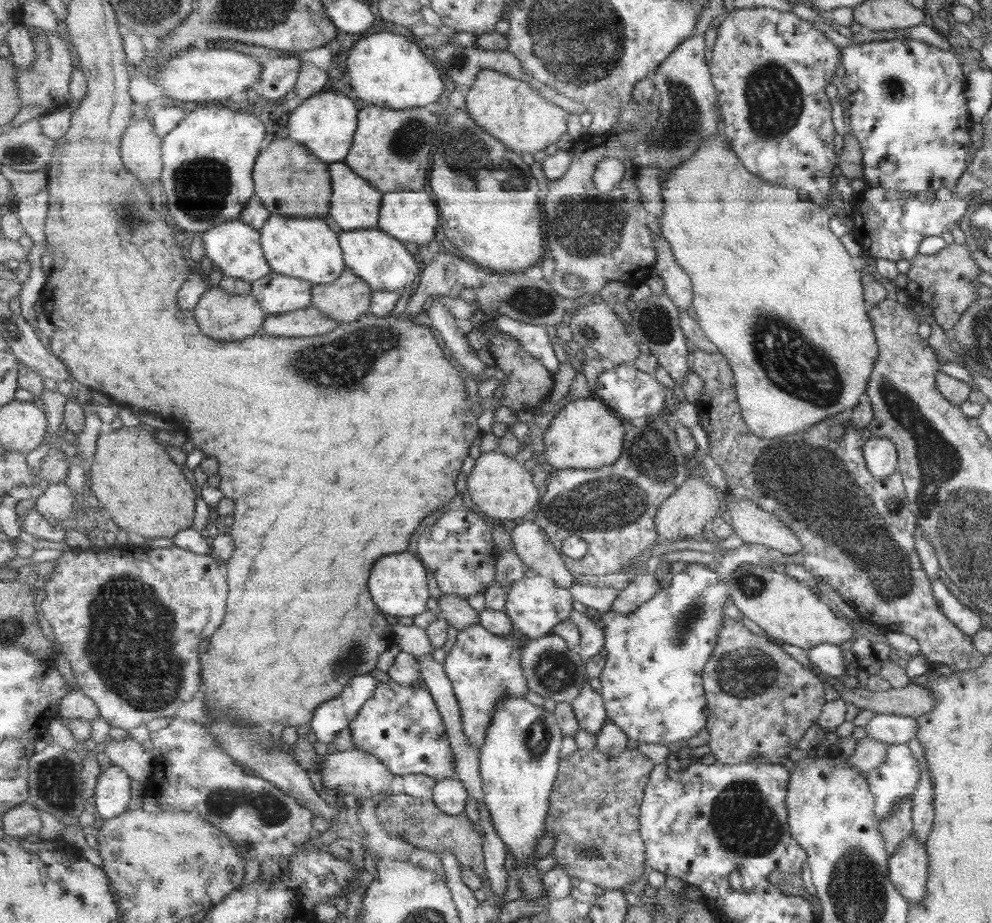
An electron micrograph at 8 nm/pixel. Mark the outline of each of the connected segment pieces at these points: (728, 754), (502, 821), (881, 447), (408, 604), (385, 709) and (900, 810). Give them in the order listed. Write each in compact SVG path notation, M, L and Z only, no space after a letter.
M724 618L718 633L718 642L706 662L702 673L705 697L708 704L708 721L705 730L709 734L708 746L714 762L727 765L750 761L760 756L764 762L778 764L784 758L791 758L790 750L806 734L811 725L817 722L821 708L827 702L824 685L818 675L804 668L800 662L791 658L779 645L770 642L766 636L759 636L746 628L742 621Z
M512 694L498 703L498 711L481 750L486 803L494 815L496 829L508 843L508 850L516 856L517 875L522 881L525 900L549 896L545 878L537 868L540 859L534 853L546 835L554 785L561 772L565 737L555 712Z
M871 437L868 439L863 446L863 457L874 478L886 478L897 471L896 446L888 438Z
M406 551L402 554L390 554L378 562L374 568L374 578L370 580L370 588L374 594L375 601L381 610L398 619L400 617L410 617L424 614L428 608L428 602L432 598L430 586L428 586L428 570L424 561L419 555Z
M394 679L378 683L378 689L350 728L358 749L382 759L394 774L427 774L437 781L456 778L457 762L437 698L426 683L404 686Z
M912 796L904 798L896 806L896 810L894 810L892 816L888 816L888 818L884 818L884 820L880 820L878 823L878 830L882 834L888 859L894 854L894 850L900 846L900 842L912 834L912 805Z

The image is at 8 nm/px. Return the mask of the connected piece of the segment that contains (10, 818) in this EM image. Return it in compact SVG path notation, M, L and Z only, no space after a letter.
M30 802L18 805L3 816L7 835L28 838L37 834L40 836L45 829L42 812Z

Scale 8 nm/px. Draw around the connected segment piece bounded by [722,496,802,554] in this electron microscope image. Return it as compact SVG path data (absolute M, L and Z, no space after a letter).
M722 496L724 516L745 543L762 544L782 554L798 554L802 543L775 514L750 500L727 500Z

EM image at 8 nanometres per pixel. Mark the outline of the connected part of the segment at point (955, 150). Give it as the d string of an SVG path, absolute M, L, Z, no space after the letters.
M906 37L903 39L882 39L881 41L871 41L853 43L841 49L842 66L846 69L843 83L848 88L848 100L850 101L850 127L853 138L860 144L864 166L864 181L867 186L880 187L883 189L900 189L910 191L910 193L926 193L926 191L936 192L942 188L955 188L961 175L966 171L966 159L968 151L972 146L970 131L973 128L970 114L967 110L966 82L967 75L960 66L959 58L952 50L942 50L937 46L927 42Z

